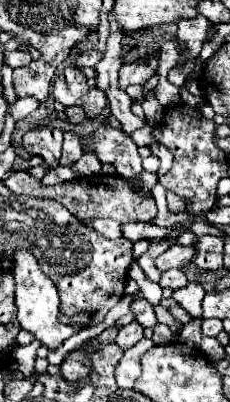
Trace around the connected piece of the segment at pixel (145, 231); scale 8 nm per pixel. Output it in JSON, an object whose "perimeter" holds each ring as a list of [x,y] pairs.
{"perimeter":[[[124,223],[122,225],[122,237],[130,239],[132,243],[138,239],[162,239],[168,235],[172,229],[166,227],[156,227],[152,223]]]}

